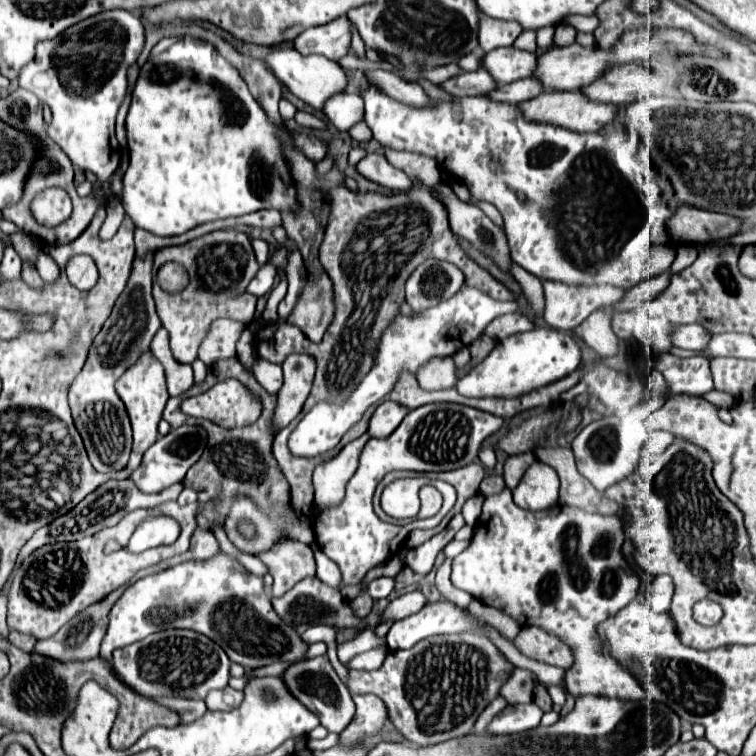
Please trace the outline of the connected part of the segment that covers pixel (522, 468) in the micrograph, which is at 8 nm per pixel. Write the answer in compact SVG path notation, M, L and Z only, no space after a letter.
M519 453L519 455L511 455L505 463L505 471L503 471L503 479L507 483L509 489L515 489L517 483L521 481L523 473L527 471L527 467L535 461L533 453Z

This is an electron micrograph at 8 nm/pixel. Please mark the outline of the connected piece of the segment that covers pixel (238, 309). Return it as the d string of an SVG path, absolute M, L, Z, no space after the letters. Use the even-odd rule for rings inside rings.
M235 229L213 231L185 245L171 247L171 261L177 261L183 267L187 267L191 283L183 291L165 293L157 285L155 276L152 296L157 305L157 315L161 319L161 325L169 331L171 351L175 359L181 363L193 363L197 359L197 347L203 341L211 321L219 317L229 317L249 323L249 319L253 319L257 297L243 291L249 285L249 281L255 277L259 263L255 261L249 237ZM237 293L243 295L237 297Z

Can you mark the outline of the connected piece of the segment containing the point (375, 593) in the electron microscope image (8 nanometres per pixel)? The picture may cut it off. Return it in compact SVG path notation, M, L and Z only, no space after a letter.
M379 577L369 583L369 595L373 599L383 599L389 597L393 587L395 587L395 577Z

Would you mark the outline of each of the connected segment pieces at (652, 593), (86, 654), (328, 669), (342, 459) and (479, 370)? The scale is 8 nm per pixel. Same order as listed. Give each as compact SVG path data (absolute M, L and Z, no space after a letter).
M667 575L655 577L647 589L647 605L651 607L651 611L655 613L667 611L671 605L671 597L673 597L673 581Z
M117 589L115 593L107 595L105 599L97 601L95 605L87 607L81 615L73 617L69 623L65 623L53 637L49 639L43 639L43 641L37 641L37 645L33 647L33 653L39 653L39 655L45 655L45 657L51 657L51 659L57 659L57 661L77 661L77 659L95 659L99 655L99 645L107 633L107 615L111 611L111 603L115 603L115 599L121 595L123 591Z
M317 657L317 659L309 659L309 661L303 661L303 663L293 663L285 675L283 675L287 687L291 693L295 693L295 697L305 705L309 707L321 721L321 725L325 729L329 729L331 733L337 733L337 731L343 731L351 719L353 719L353 699L351 695L347 693L347 687L345 683L337 677L337 673L333 671L331 663L327 657Z
M365 433L359 439L347 443L339 451L339 455L317 465L313 473L313 485L315 485L315 503L319 509L337 507L341 503L341 499L345 497L345 485L353 477L359 463L359 453L367 441L369 435Z
M535 327L531 331L517 333L499 341L499 345L489 353L483 363L479 363L463 379L459 379L455 389L465 397L515 399L517 395L525 395L537 387L555 383L557 379L563 379L563 375L571 375L579 363L581 349L569 333L549 327Z

